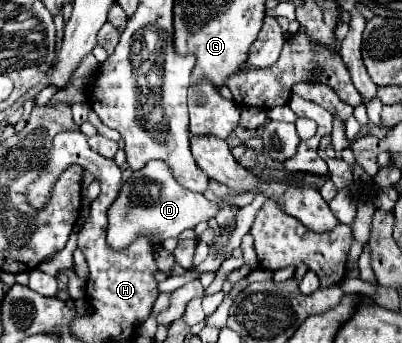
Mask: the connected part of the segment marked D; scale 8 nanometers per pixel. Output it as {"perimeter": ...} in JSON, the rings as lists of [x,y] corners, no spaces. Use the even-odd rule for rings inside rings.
{"perimeter":[[[151,161],[143,169],[131,173],[123,183],[119,197],[111,203],[107,211],[107,245],[113,251],[125,251],[137,237],[149,237],[151,241],[163,243],[165,239],[177,239],[185,229],[193,229],[197,223],[215,215],[215,203],[207,201],[201,193],[181,187],[163,161]]]}

